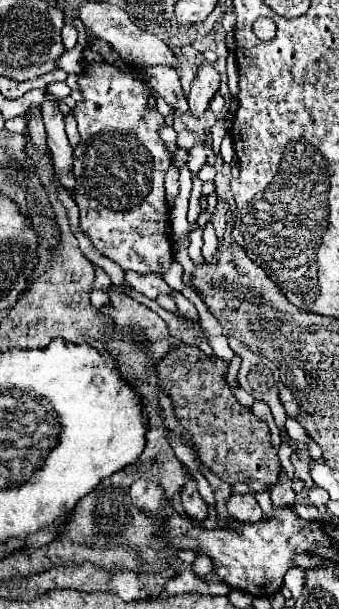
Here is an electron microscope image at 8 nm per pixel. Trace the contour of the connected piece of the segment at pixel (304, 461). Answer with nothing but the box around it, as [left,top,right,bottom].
[290,451,314,489]

